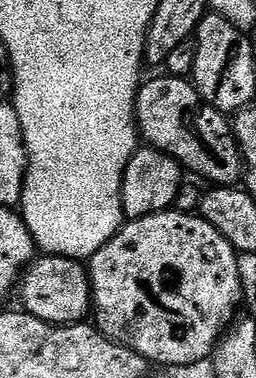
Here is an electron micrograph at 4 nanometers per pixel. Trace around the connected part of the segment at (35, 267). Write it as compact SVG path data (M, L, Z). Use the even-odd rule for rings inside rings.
M40 255L23 273L17 296L23 299L22 311L50 324L77 324L86 321L93 308L88 269L80 261L64 256Z

